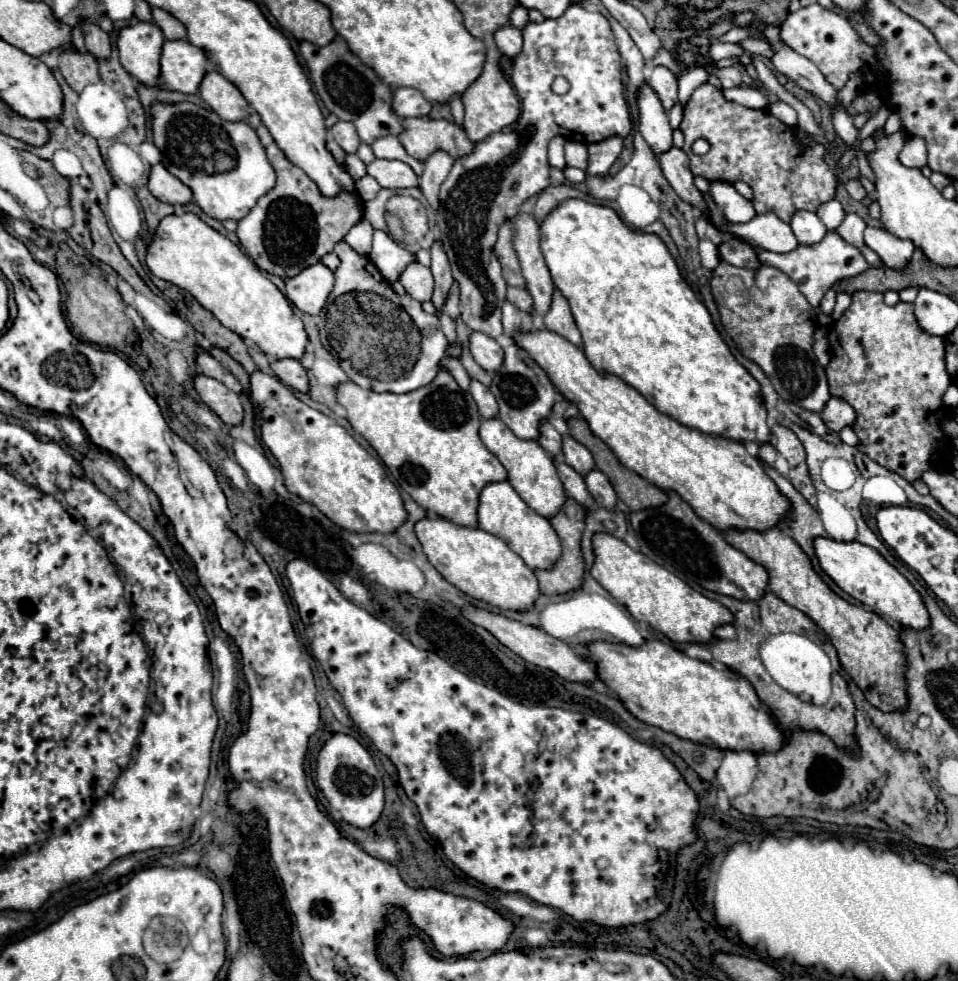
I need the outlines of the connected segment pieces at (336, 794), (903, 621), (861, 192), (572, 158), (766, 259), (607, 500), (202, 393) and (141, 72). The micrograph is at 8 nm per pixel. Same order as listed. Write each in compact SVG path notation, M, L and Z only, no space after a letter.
M334 734L320 750L318 754L318 766L316 766L316 782L318 782L318 788L322 790L322 794L328 798L330 806L334 810L338 810L342 814L342 820L356 826L356 828L370 828L382 814L382 808L384 808L384 784L382 784L382 778L378 774L378 768L372 760L372 756L368 754L368 750L352 736L348 734Z
M814 538L814 552L822 566L822 570L852 598L866 604L872 612L884 614L892 618L894 624L900 626L912 626L916 630L922 630L928 626L928 610L920 598L920 594L914 590L914 586L894 568L890 566L874 548L862 544L862 542L838 542L832 538Z
M848 180L846 190L848 190L850 198L854 198L854 200L864 200L864 198L866 198L866 190L864 190L864 186L860 184L860 180Z
M566 142L566 164L586 170L588 168L588 148L582 142Z
M828 232L818 244L810 244L810 246L808 244L798 244L796 250L792 250L788 254L772 254L770 250L758 250L758 248L756 248L756 254L758 254L760 264L778 268L778 270L782 270L786 276L790 276L796 282L800 292L808 298L808 302L816 310L820 326L830 326L832 324L832 318L820 312L820 302L822 302L826 290L834 282L838 282L842 278L856 276L856 274L860 274L860 272L864 272L868 268L868 262L860 254L860 250L850 246L848 242L840 240L840 236L836 232Z
M590 470L584 476L584 482L586 482L586 488L588 488L590 496L600 506L604 506L606 510L612 510L616 506L616 492L614 492L612 484L608 482L608 478L600 470Z
M196 374L194 376L194 390L198 392L200 400L210 406L228 426L236 426L242 420L242 404L240 404L240 396L232 390L228 390L222 382L208 378L204 374Z
M132 22L118 32L118 54L122 66L142 84L156 86L160 74L160 46L164 34L154 22Z

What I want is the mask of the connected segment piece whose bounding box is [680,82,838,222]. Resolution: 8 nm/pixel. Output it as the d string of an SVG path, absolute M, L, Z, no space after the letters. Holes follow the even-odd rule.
M708 82L692 92L684 108L680 130L684 134L682 150L690 158L690 170L694 176L704 176L710 182L746 182L754 192L752 202L758 214L774 212L780 220L790 222L794 212L814 212L822 202L834 198L838 178L822 160L830 150L828 146L816 144L812 138L804 144L798 142L794 128L782 124L768 110L750 110L736 102L728 102L724 100L722 90ZM698 138L704 138L710 144L710 152L704 156L696 156L690 150Z

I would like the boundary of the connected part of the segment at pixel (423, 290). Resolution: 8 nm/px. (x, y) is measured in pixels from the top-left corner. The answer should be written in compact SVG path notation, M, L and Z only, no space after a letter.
M420 262L408 264L398 280L406 288L406 292L412 298L416 298L418 302L432 298L432 272L430 272L430 268L422 266Z

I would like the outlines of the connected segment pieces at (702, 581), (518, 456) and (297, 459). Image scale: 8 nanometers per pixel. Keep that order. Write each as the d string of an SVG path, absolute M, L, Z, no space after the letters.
M668 492L668 502L656 510L640 510L630 514L630 526L636 536L642 538L654 554L658 554L668 566L674 570L682 570L680 574L688 580L700 584L706 590L726 594L738 600L756 600L764 594L768 584L768 572L750 560L744 552L730 546L722 534L702 520L680 494Z
M484 418L480 422L480 430L478 432L480 432L480 440L484 442L484 446L506 468L508 482L520 494L520 498L532 510L536 510L540 516L552 518L560 510L564 500L566 500L564 486L562 486L562 482L560 482L558 474L556 474L552 456L536 440L522 440L516 434L512 434L512 430L500 418Z
M260 370L250 374L250 400L260 410L262 442L276 456L288 492L300 496L308 504L314 504L334 524L350 532L376 530L388 534L388 530L396 530L396 526L404 522L402 498L396 486L390 482L390 478L386 478L382 464L372 454L368 454L340 424L336 424L334 418L310 408L308 404L298 400L294 392L286 384L282 384L276 376L264 374Z

